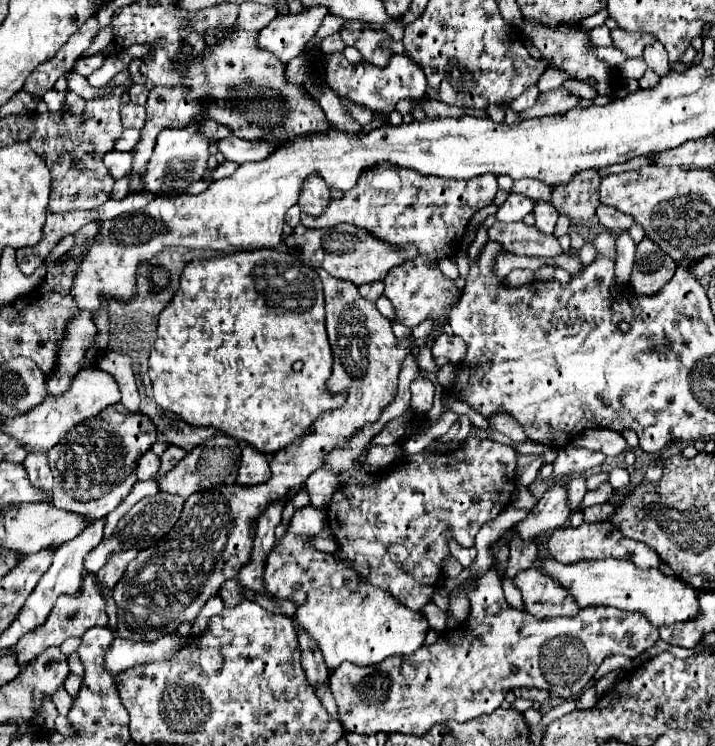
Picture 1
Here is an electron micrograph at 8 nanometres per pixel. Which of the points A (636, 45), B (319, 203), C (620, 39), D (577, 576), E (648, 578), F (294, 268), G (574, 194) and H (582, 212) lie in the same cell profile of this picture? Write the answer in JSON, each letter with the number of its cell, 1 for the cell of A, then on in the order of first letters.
{"A":1,"B":2,"C":1,"D":3,"E":3,"F":4,"G":5,"H":5}

